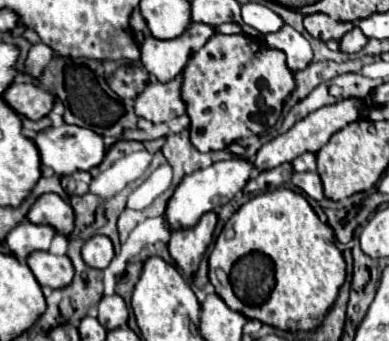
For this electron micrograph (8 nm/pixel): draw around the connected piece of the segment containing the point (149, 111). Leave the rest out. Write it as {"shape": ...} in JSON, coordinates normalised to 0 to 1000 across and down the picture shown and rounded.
{"shape":[[[455,220],[434,243],[409,243],[388,232],[373,267],[347,290],[347,331],[388,361],[419,361],[476,331],[476,302],[465,290],[465,238]]]}

